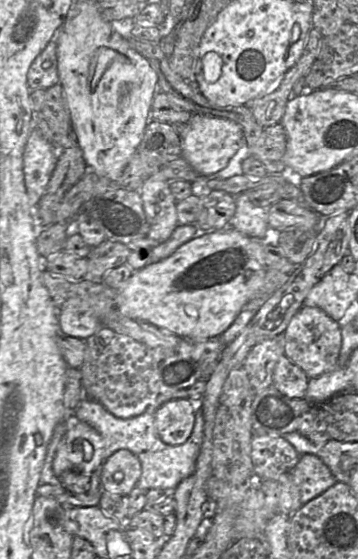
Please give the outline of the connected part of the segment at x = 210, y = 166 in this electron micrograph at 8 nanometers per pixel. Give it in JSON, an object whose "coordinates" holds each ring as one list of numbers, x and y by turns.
{"coordinates":[[193,114,180,136,184,158,204,180,223,170,243,144,243,131,236,122,204,114]]}

